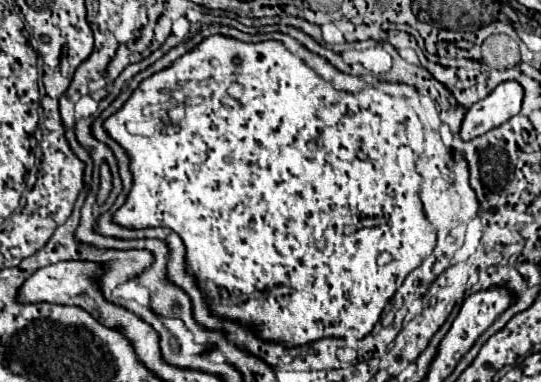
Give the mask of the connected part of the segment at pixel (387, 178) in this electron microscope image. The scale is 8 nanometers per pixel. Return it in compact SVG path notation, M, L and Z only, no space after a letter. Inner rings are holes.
M209 36L195 50L177 58L173 62L173 66L157 72L153 78L143 80L139 84L139 88L133 92L133 96L125 102L125 106L119 112L115 112L111 118L105 120L105 130L111 134L111 138L115 138L129 152L131 172L135 178L133 188L127 196L127 202L113 214L113 220L123 226L129 226L129 228L167 226L167 228L175 230L185 242L189 270L201 282L213 282L215 286L219 286L223 290L221 298L217 298L211 308L219 316L229 316L229 318L237 318L241 322L255 324L263 340L281 342L283 346L301 346L301 344L307 344L307 342L313 342L319 338L327 338L327 336L337 336L337 338L367 336L373 330L375 322L379 320L383 306L387 304L387 300L393 296L393 292L403 282L405 274L411 268L415 268L435 246L435 230L427 222L427 218L421 210L421 202L419 202L421 176L415 172L415 160L417 160L419 152L423 150L423 128L421 128L417 114L405 104L405 100L387 96L373 86L369 86L357 94L347 94L347 92L335 90L329 82L319 78L301 58L291 54L281 42L269 40L269 42L245 44L245 42L239 42L233 38L225 38L225 36ZM231 82L239 82L245 86L241 100L233 100L227 94L227 86ZM175 94L183 96L185 112L187 112L185 120L181 122L179 132L175 132L175 134L157 132L153 136L139 136L139 134L131 134L127 130L125 112L133 112L133 106L147 106L153 102L155 104L169 102L169 98L175 98ZM381 252L393 254L393 276L387 276L387 270L383 270L385 266L377 266L377 256ZM371 284L373 284L373 308L369 308L369 286ZM273 288L281 288L281 292L285 296L289 294L291 298L277 296L277 292L273 292ZM301 302L305 304L305 308L315 308L315 312L319 312L317 306L329 308L329 312L321 312L321 328L317 328L317 324L313 324L313 328L309 328L309 320L305 320L305 316L293 316L293 312L297 312L297 308L301 308ZM355 302L357 304L367 302L367 304L365 304L365 308L349 308L349 304L355 304Z

